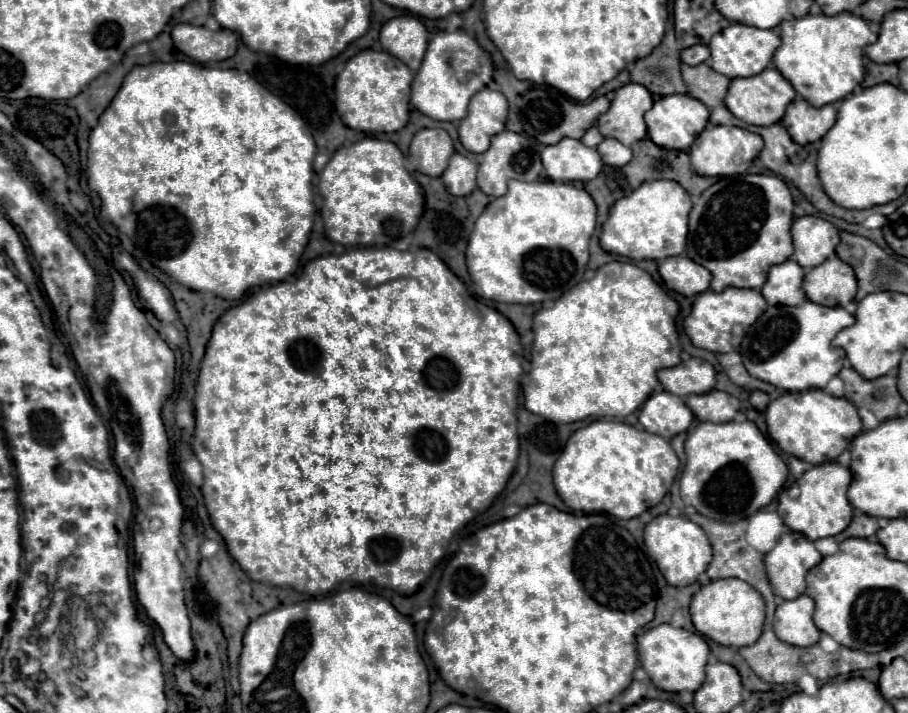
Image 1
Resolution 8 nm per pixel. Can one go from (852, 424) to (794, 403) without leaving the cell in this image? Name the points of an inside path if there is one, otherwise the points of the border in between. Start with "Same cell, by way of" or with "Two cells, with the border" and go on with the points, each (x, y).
Same cell, by way of (839, 426), (808, 406)

